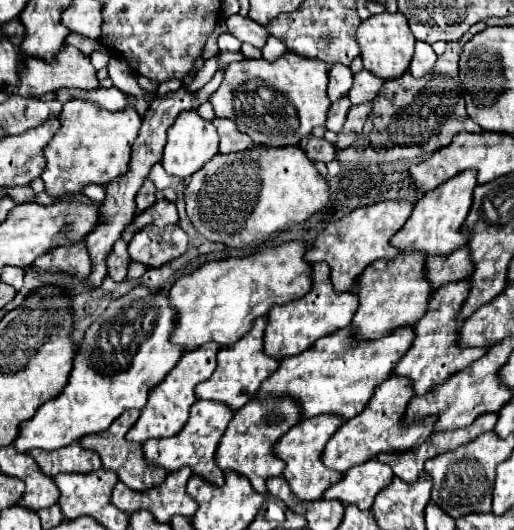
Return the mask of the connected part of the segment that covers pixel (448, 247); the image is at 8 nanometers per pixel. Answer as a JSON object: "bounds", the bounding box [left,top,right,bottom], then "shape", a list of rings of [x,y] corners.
{"bounds":[390,169,478,255],"shape":[[[468,169],[466,173],[460,173],[458,177],[452,177],[450,181],[446,181],[446,185],[440,185],[438,189],[434,189],[434,193],[426,193],[426,197],[422,197],[414,205],[410,219],[392,237],[390,243],[400,251],[420,249],[420,251],[426,251],[428,255],[452,253],[454,249],[466,245],[466,237],[462,237],[458,229],[462,229],[462,221],[466,221],[466,213],[470,211],[472,193],[476,185],[478,183],[474,181],[474,173],[470,173]]]}

